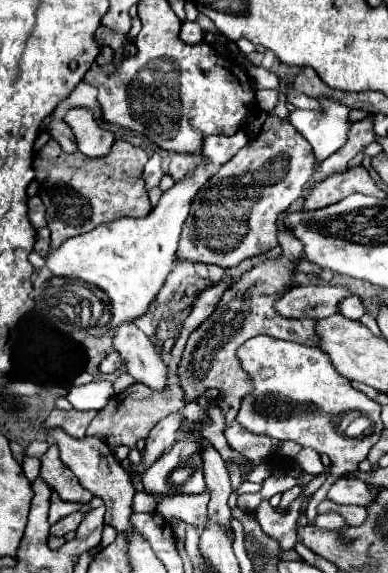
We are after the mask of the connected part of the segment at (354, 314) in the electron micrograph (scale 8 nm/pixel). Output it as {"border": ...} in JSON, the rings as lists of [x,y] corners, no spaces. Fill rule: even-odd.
{"border":[[[351,295],[338,304],[340,314],[351,320],[360,320],[365,310],[360,298]]]}

